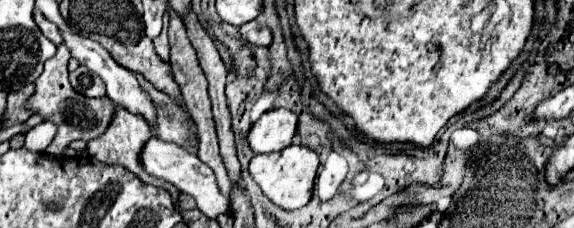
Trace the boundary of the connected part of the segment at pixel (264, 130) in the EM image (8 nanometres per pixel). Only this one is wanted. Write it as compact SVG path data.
M269 110L251 126L247 134L247 144L255 154L279 152L291 144L295 130L297 116L291 110Z

